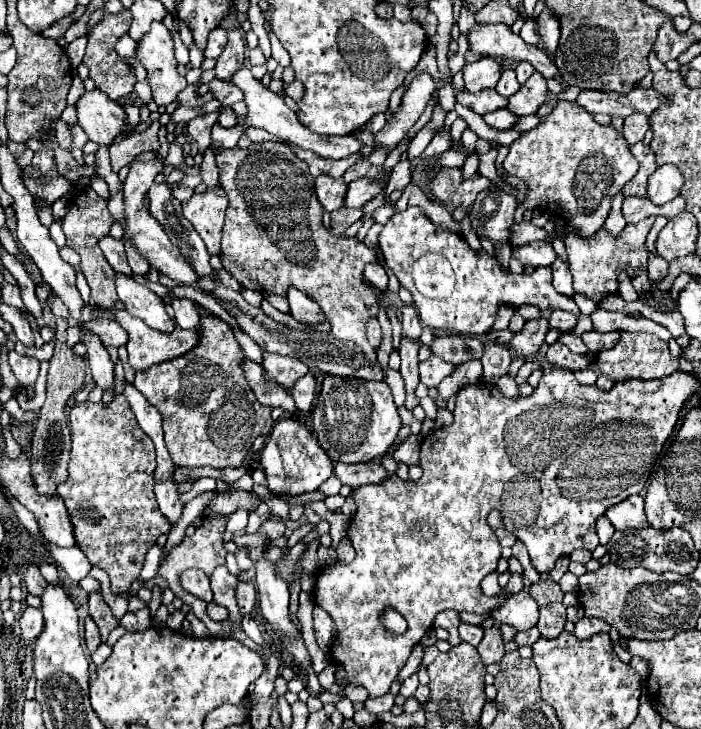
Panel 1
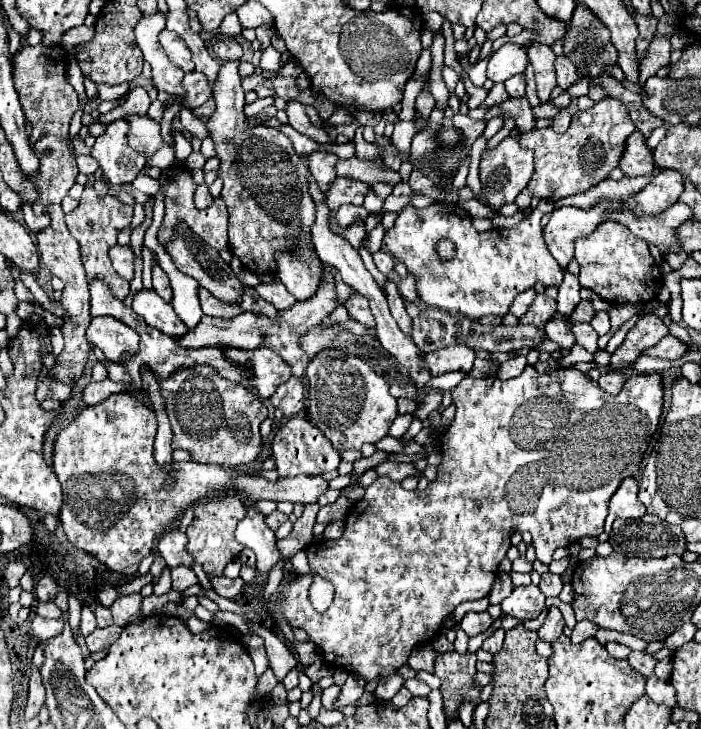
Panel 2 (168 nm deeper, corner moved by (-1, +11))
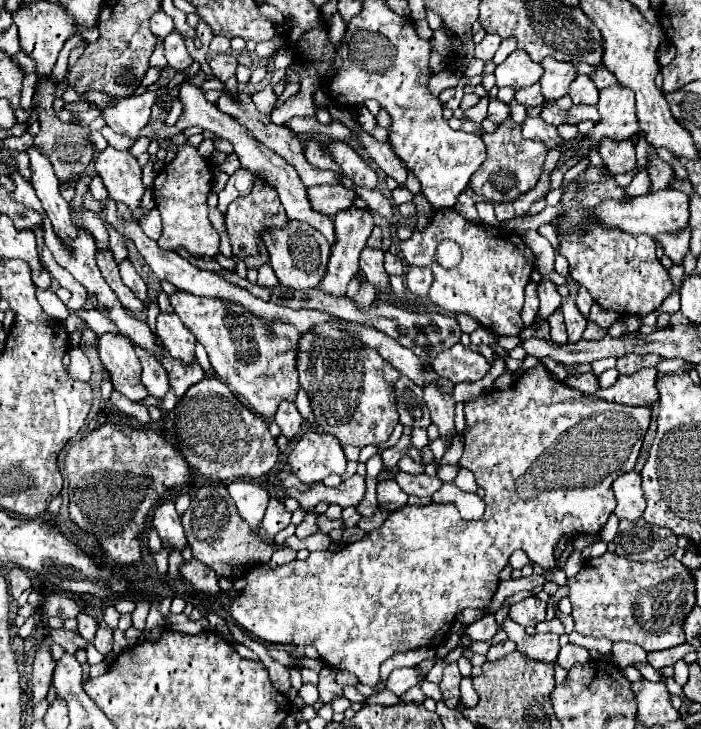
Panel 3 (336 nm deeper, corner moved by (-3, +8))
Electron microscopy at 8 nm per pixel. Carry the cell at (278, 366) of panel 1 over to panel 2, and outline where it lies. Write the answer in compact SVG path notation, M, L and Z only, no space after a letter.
M228 347L226 355L236 363L246 363L246 359L250 359L254 363L254 381L252 383L258 389L262 399L272 397L276 387L292 375L290 365L286 365L286 361L282 361L282 357L278 357L268 347L258 347L252 351L240 351L240 349Z

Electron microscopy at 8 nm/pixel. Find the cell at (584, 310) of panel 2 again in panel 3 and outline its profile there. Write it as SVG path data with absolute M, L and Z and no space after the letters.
M594 304L592 310L590 310L588 320L596 322L598 326L602 326L602 328L608 330L616 320L620 320L620 314L618 314L618 312L612 312L612 310L604 310L604 308L600 308L598 304Z

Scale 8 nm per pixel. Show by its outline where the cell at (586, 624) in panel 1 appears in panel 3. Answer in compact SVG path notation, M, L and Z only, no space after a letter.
M566 644L560 648L560 654L558 654L558 660L556 660L562 668L572 668L574 664L586 664L590 662L590 654L586 648L580 648L580 646L574 646L574 644Z

